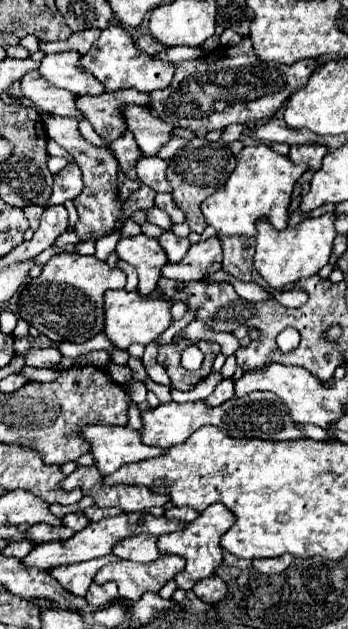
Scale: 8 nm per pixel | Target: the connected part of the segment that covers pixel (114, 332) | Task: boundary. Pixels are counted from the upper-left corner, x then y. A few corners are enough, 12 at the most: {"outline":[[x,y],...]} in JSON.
{"outline":[[137,290],[105,296],[103,334],[119,348],[151,344],[171,304]]}

